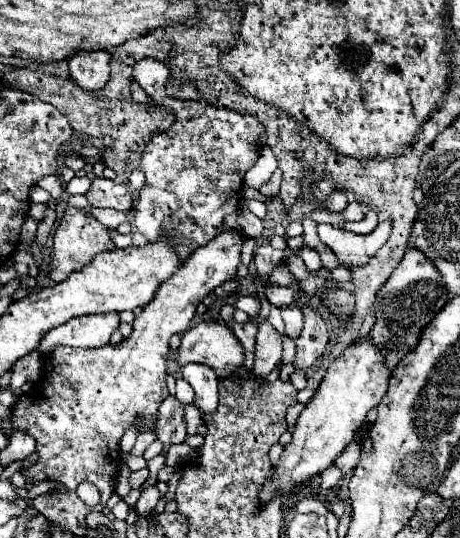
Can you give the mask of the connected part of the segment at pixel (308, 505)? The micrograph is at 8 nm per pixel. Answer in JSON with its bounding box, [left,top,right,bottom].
[294,497,326,517]

